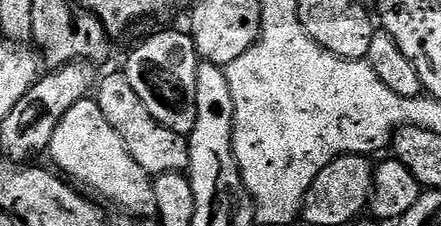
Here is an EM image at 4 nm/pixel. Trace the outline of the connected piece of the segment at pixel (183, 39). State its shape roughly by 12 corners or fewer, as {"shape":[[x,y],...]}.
{"shape":[[180,32],[152,36],[122,71],[174,134],[198,118],[200,64]]}

